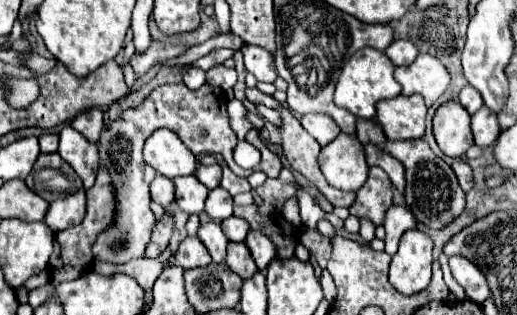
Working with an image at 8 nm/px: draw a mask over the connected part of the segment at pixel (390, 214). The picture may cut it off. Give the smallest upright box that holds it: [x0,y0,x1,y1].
[384,205,416,255]

